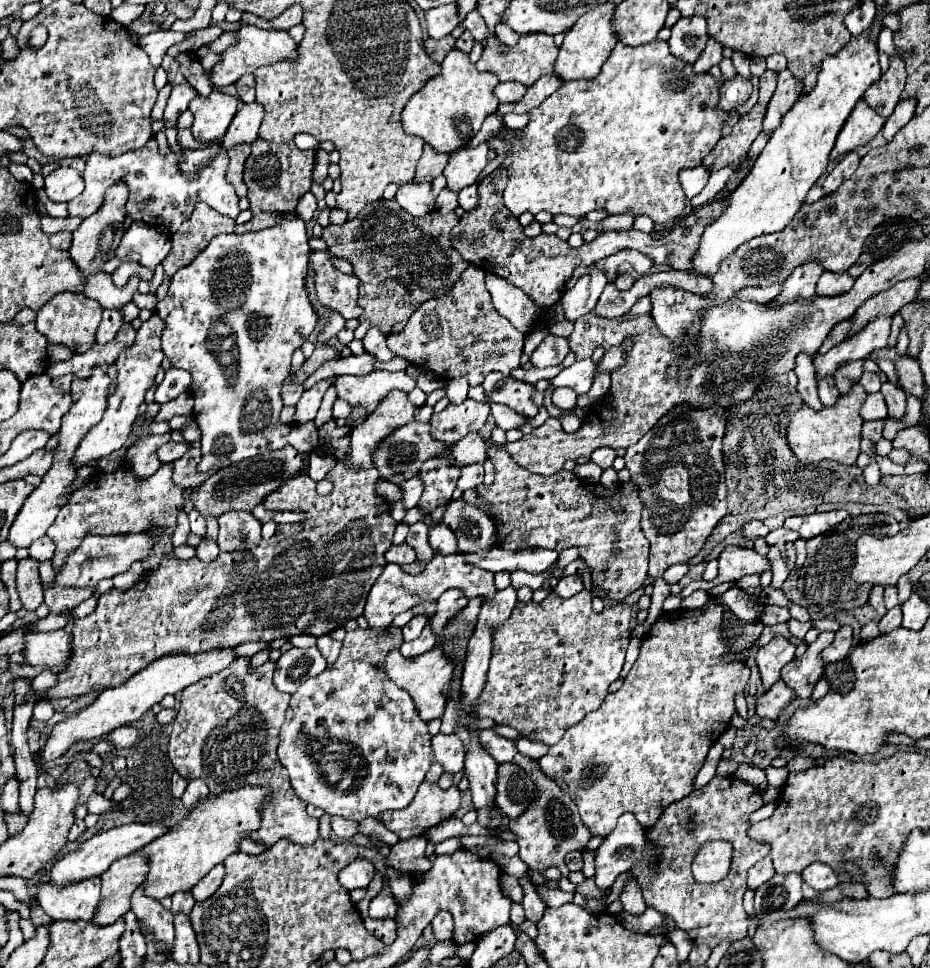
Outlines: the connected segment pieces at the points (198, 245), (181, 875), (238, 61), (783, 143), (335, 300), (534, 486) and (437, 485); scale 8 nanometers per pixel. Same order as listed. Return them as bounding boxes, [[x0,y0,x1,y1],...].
[[163,202,235,282],[143,784,271,900],[213,26,297,88],[693,28,879,274],[311,252,361,318],[475,446,649,602],[417,460,461,514]]

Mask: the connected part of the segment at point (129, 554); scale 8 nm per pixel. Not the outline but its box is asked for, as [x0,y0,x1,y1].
[55,534,153,588]

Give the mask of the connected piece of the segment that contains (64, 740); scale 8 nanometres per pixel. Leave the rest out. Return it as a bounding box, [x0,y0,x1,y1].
[39,648,235,764]

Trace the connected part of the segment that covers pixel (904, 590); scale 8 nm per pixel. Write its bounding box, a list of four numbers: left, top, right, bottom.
[897,574,913,602]

